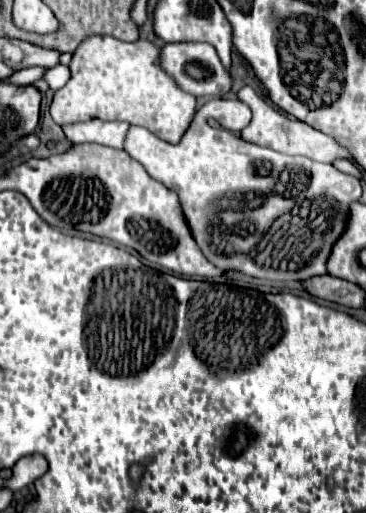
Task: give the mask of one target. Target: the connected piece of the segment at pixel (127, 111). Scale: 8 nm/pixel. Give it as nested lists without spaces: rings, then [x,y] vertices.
[[[93,34],[93,36],[87,36],[75,48],[75,52],[71,54],[69,70],[71,70],[69,82],[61,90],[55,92],[53,102],[51,102],[51,116],[59,126],[73,124],[73,122],[85,122],[91,118],[119,120],[131,126],[143,126],[151,130],[157,138],[177,144],[195,116],[195,98],[183,92],[179,86],[175,86],[175,82],[161,70],[159,48],[153,42],[147,42],[147,40],[121,42],[111,36]]]

